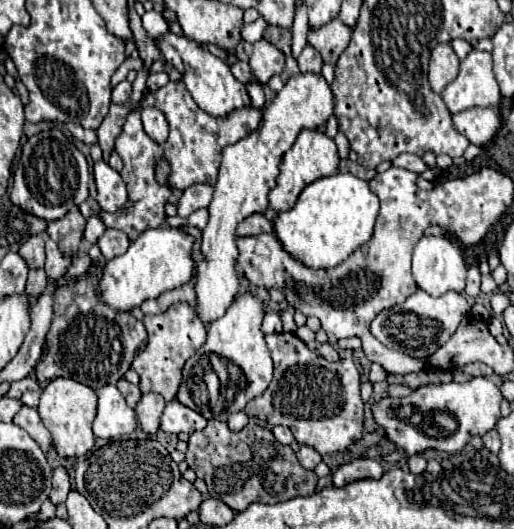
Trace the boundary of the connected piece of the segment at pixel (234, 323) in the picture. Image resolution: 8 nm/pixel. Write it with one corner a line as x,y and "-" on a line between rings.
250,292
240,294
234,300
234,304
230,306
228,314
224,314
224,318
218,318
216,322
212,322
208,326
208,338
206,338
204,346
188,360
188,362
198,362
200,356
204,356
204,354
218,354
218,356
228,358
230,362
236,362
242,368
242,372
246,376
246,386
238,392
234,404
220,414
222,420
228,418
232,412
242,410
252,398
260,396
272,380
272,358
270,358
270,350
264,340
264,332
260,330
262,320
264,320
264,302

